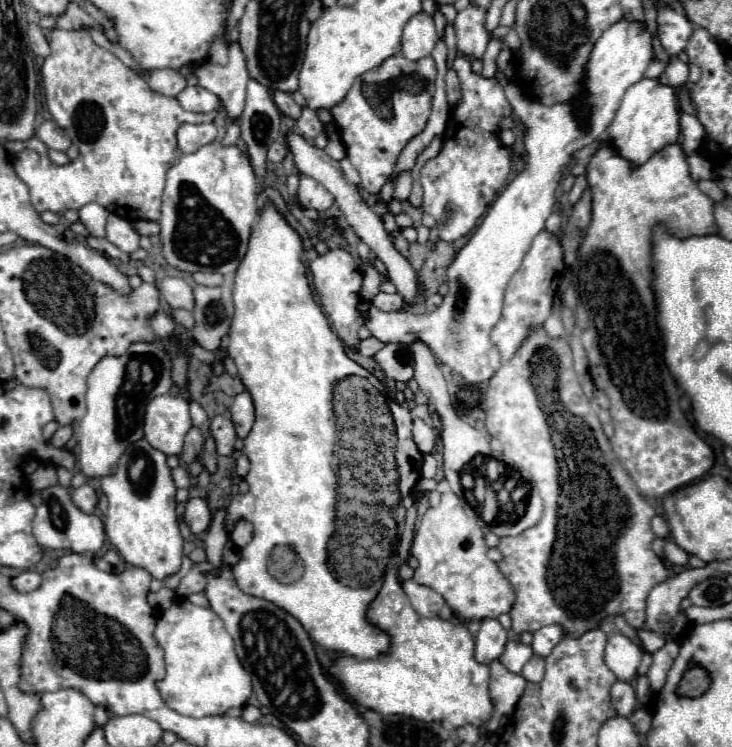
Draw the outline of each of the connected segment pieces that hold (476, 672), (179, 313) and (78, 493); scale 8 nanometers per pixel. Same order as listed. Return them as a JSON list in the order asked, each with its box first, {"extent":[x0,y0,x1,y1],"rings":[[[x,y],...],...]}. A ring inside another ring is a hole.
[{"extent":[328,573,493,727],"rings":[[[395,573],[385,577],[385,583],[377,597],[367,607],[367,621],[391,637],[391,647],[387,653],[371,659],[359,661],[351,655],[337,653],[328,674],[340,685],[345,696],[355,705],[377,711],[379,715],[405,715],[417,721],[449,721],[453,727],[463,725],[485,725],[493,713],[493,703],[489,699],[489,667],[473,659],[473,637],[465,625],[453,625],[445,619],[427,619],[419,617],[413,611],[407,595],[401,591],[401,583]]]},{"extent":[171,309,193,327],"rings":[[[173,309],[171,311],[171,317],[179,323],[179,325],[183,325],[183,327],[193,327],[193,315],[189,313],[189,311],[185,311],[185,309]]]},{"extent":[71,485,97,513],"rings":[[[81,485],[79,489],[73,489],[71,499],[85,513],[93,513],[93,509],[97,507],[97,491],[91,485]]]}]

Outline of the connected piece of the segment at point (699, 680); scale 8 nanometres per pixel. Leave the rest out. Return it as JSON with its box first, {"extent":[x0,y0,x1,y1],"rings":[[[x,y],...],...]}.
{"extent":[677,665,711,697],"rings":[[[689,665],[681,683],[677,685],[677,695],[679,697],[699,697],[703,695],[711,685],[711,677],[707,669],[699,665]]]}

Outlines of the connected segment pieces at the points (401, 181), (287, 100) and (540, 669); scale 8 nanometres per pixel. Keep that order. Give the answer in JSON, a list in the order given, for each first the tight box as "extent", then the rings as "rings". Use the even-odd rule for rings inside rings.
[{"extent":[393,171,411,201],"rings":[[[405,171],[405,173],[399,173],[395,177],[395,189],[393,189],[393,199],[399,199],[399,201],[405,201],[409,197],[409,191],[411,191],[411,173]]]},{"extent":[273,91,301,119],"rings":[[[275,91],[273,93],[273,99],[279,107],[279,111],[291,119],[299,119],[301,117],[301,107],[293,101],[293,97],[289,93],[283,93],[283,91]]]},{"extent":[521,655,545,683],"rings":[[[533,655],[533,657],[525,663],[525,667],[523,667],[523,671],[521,671],[521,677],[525,677],[525,679],[531,681],[531,683],[539,683],[539,681],[543,679],[543,673],[545,673],[545,659]]]}]

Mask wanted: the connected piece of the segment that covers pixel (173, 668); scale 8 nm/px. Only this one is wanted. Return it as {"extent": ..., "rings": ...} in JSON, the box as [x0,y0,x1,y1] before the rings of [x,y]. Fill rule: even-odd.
{"extent":[155,597,253,717],"rings":[[[179,597],[161,613],[155,639],[165,651],[167,665],[167,675],[157,687],[173,711],[187,717],[207,717],[223,715],[227,709],[243,707],[247,703],[253,691],[251,677],[237,659],[235,643],[217,613]]]}

